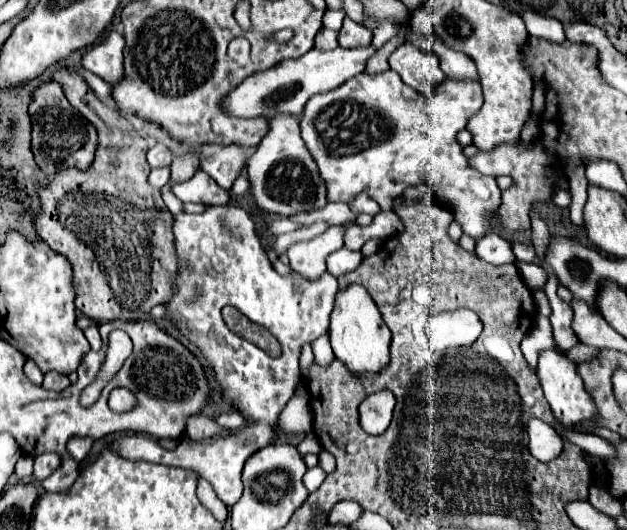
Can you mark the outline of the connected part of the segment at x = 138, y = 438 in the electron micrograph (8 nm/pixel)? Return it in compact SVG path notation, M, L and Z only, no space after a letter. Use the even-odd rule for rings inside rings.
M233 205L207 207L207 211L201 213L201 215L181 213L181 215L175 217L173 233L175 233L177 255L181 259L181 269L179 269L179 275L175 277L177 291L165 303L168 308L166 318L178 330L183 331L183 337L180 337L183 339L181 343L193 351L201 349L205 353L205 357L209 359L209 363L211 363L211 367L213 367L213 371L215 371L215 375L217 375L217 379L219 379L219 383L223 387L223 393L243 413L243 417L247 421L247 427L243 431L235 431L231 435L217 437L217 439L205 441L205 443L201 443L201 441L183 441L173 451L163 449L155 439L141 433L115 439L110 443L110 448L127 459L147 459L151 463L195 469L201 477L205 477L211 483L217 497L227 507L233 507L239 501L241 491L243 491L243 485L241 485L243 463L247 461L247 457L251 453L255 453L257 449L273 443L273 437L277 433L277 427L275 427L277 415L281 413L281 409L285 407L285 403L293 395L295 387L299 385L299 379L301 379L301 373L299 373L301 347L305 343L313 343L313 339L317 339L319 335L323 335L329 329L329 315L333 311L333 299L335 299L335 293L337 293L337 279L333 275L329 275L329 273L325 273L317 281L305 281L297 273L293 277L279 275L273 269L273 265L269 263L267 255L263 253L263 249L259 245L259 239L255 235L253 219L241 207L233 207ZM295 283L299 283L299 287L301 287L299 293L295 293ZM225 305L236 307L249 319L263 319L265 329L269 329L275 337L281 337L281 347L283 347L281 357L273 359L267 353L263 353L259 347L255 347L253 343L249 343L249 341L237 337L233 331L229 331L229 327L223 323L223 317L221 317L221 309Z

